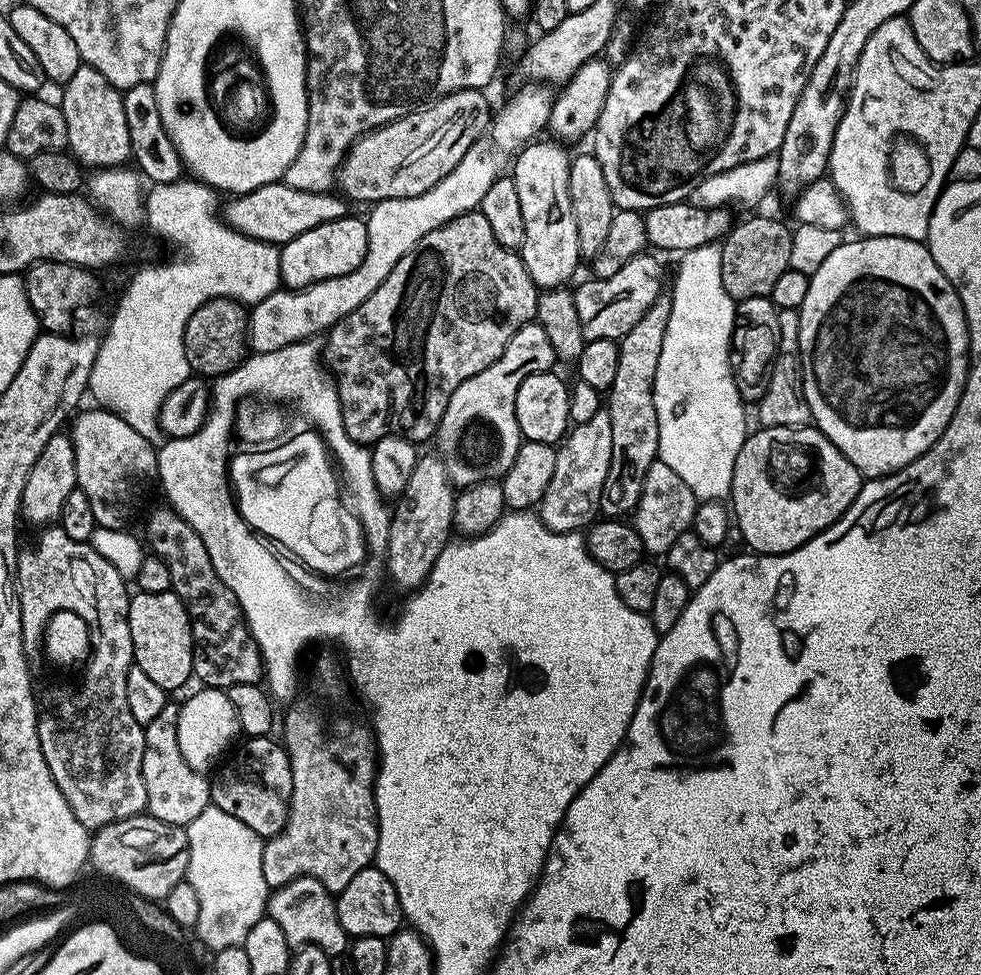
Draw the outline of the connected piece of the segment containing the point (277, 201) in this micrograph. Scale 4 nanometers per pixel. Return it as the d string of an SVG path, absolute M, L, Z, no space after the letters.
M282 182L258 186L258 190L233 195L229 200L232 201L222 208L225 224L244 236L277 246L298 238L298 234L306 234L306 230L314 230L314 226L322 226L322 222L334 222L350 212L349 201L335 191L294 190L294 186L286 186Z

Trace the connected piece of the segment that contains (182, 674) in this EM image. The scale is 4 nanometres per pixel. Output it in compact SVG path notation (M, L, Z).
M137 591L128 602L128 617L130 618L130 638L134 638L134 664L142 669L153 682L162 686L169 694L175 693L175 688L183 686L187 680L193 679L192 674L192 627L188 611L175 592L150 593Z

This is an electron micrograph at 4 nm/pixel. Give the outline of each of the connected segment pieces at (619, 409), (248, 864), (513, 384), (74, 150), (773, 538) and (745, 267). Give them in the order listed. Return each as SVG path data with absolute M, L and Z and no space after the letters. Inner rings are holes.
M661 294L638 318L638 326L630 329L618 343L618 371L606 393L606 410L610 414L610 431L614 438L614 450L610 450L610 470L606 474L606 486L602 486L600 512L608 518L624 518L635 512L642 494L642 482L646 482L646 470L658 458L658 410L656 409L656 375L658 357L662 354L662 342L666 339L666 322L670 322L672 297Z
M215 806L202 810L202 814L198 814L198 818L194 818L194 822L186 825L186 831L190 850L186 878L198 894L198 906L202 906L194 935L204 944L239 945L248 933L248 928L254 926L254 922L265 919L266 916L270 889L262 874L264 840L258 834L254 834L254 830L250 830L250 826L246 826L246 822L238 822L238 818L234 818L234 814L226 814L226 810L218 810Z
M535 322L523 324L514 338L510 338L506 350L502 350L498 362L490 362L486 370L474 374L474 378L466 378L466 382L450 394L434 444L440 447L440 460L446 466L448 479L457 489L469 488L482 480L499 481L506 470L510 470L522 443L518 414L514 410L514 402L518 402L518 386L522 386L530 374L547 372L556 363L556 351L550 346L546 330Z
M81 63L74 78L62 85L61 92L64 93L58 97L58 103L66 118L67 151L88 170L127 165L132 160L132 147L130 130L126 126L123 91L98 74L98 70Z
M815 426L806 428L766 428L757 427L744 440L742 450L738 450L738 459L734 462L734 478L732 479L732 491L730 493L730 512L734 522L742 530L742 538L745 545L756 554L775 554L777 552L789 552L814 538L822 530L826 530L858 498L862 477Z
M752 216L735 225L720 244L722 250L722 286L733 301L739 302L755 296L771 297L774 282L790 262L790 242L793 229L787 228L772 216Z

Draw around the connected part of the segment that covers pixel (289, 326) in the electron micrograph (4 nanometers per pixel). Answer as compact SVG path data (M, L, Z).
M548 86L520 87L524 88L518 89L516 94L501 108L498 108L493 115L490 121L490 134L479 136L474 142L474 146L470 146L470 150L466 150L466 154L462 154L462 162L458 162L458 166L454 166L454 170L450 170L450 174L446 174L446 178L442 178L442 182L438 182L430 190L426 190L426 194L414 194L414 198L377 200L371 205L372 213L366 216L368 249L366 258L362 258L362 266L358 266L358 270L350 270L350 274L342 274L338 278L326 278L322 282L311 284L305 288L281 287L266 298L255 301L248 312L248 331L246 333L248 348L253 353L282 350L288 344L296 344L300 340L317 337L318 332L325 333L345 316L358 310L358 306L362 306L362 302L366 302L366 298L370 298L370 294L374 294L374 290L378 290L378 286L382 286L382 282L390 274L390 270L394 270L396 263L406 254L410 254L410 250L414 250L417 242L426 238L426 234L430 234L430 230L438 230L438 226L442 226L462 214L477 211L482 198L486 195L486 190L490 190L490 186L494 186L496 179L509 171L510 165L515 161L518 153L528 144L533 143L548 127L554 99L553 89Z

